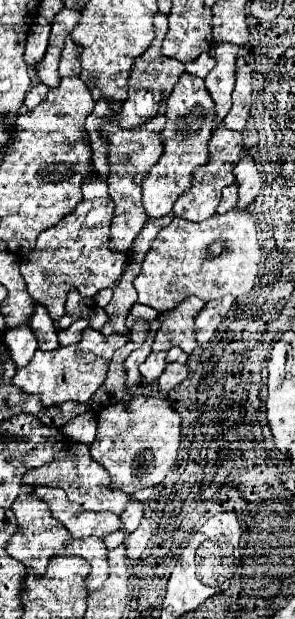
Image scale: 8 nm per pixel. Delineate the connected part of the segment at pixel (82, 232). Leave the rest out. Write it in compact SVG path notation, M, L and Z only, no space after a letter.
M93 174L83 184L83 202L67 218L63 218L63 222L59 222L59 226L53 226L49 230L41 232L37 236L37 244L31 250L31 254L21 260L21 274L23 274L23 280L27 284L29 296L35 302L39 302L41 306L45 306L49 316L55 322L65 314L65 300L67 300L67 294L71 290L77 290L81 296L91 298L99 290L115 286L115 282L119 280L119 276L123 272L123 266L127 264L127 256L109 250L111 218L113 218L113 202L111 202L111 198L107 194L107 182L99 174Z

